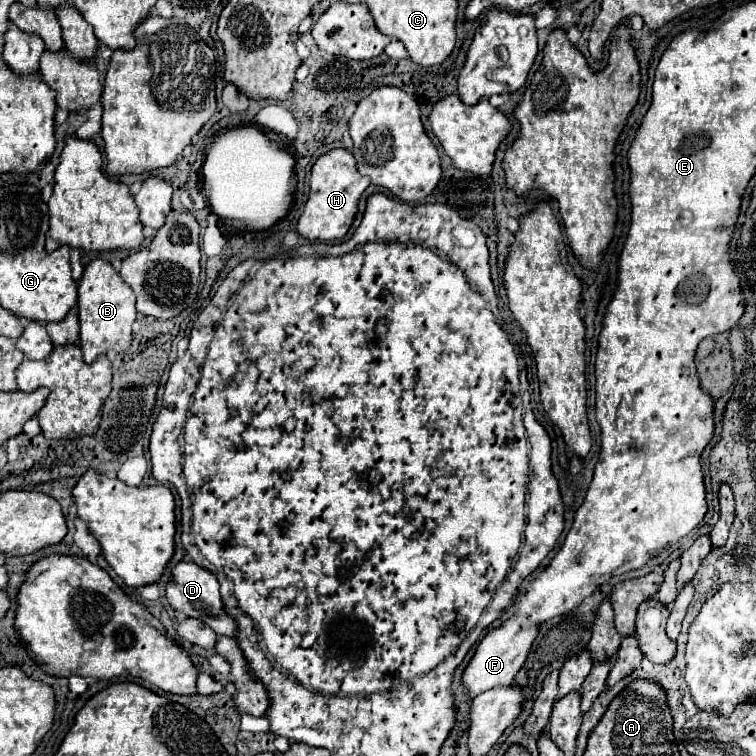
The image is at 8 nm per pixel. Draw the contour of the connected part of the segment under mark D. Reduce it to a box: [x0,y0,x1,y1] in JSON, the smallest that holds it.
[165,560,235,636]

